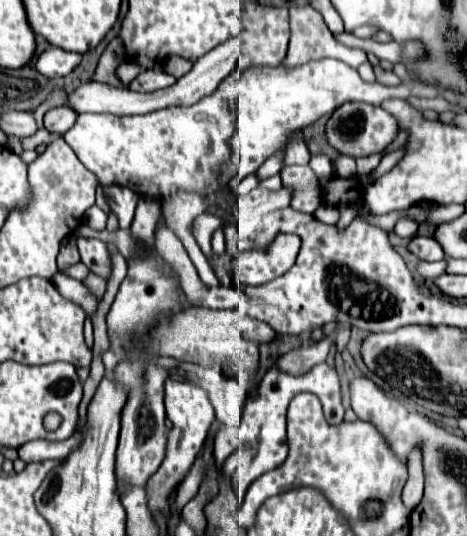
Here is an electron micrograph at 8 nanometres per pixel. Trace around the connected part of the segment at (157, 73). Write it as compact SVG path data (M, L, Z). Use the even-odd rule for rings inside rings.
M152 68L152 70L142 72L136 80L132 80L130 82L130 90L136 90L136 92L154 92L154 90L160 90L160 88L168 88L174 82L176 82L176 78L166 74L162 68Z

